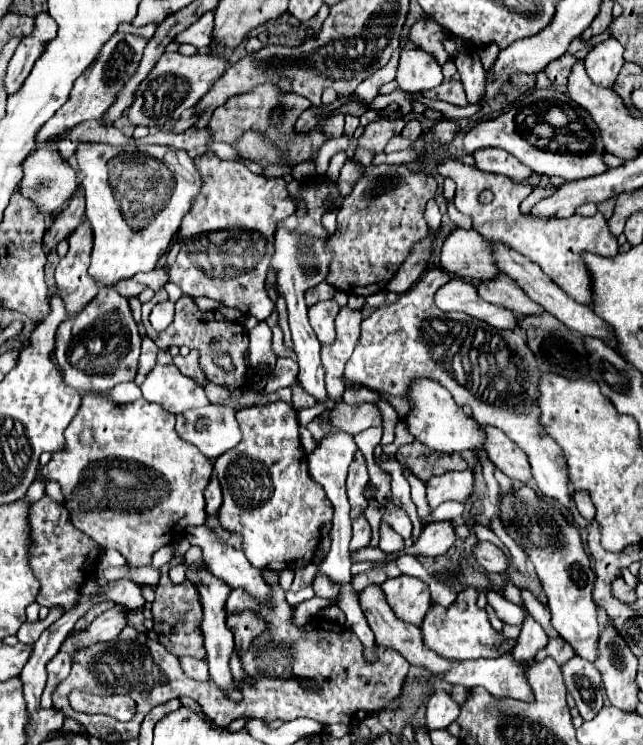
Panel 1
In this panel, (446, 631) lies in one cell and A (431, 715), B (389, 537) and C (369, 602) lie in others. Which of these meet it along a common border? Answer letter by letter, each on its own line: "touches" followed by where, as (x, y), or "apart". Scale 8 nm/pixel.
A: apart
B: apart
C: touches (431, 648)

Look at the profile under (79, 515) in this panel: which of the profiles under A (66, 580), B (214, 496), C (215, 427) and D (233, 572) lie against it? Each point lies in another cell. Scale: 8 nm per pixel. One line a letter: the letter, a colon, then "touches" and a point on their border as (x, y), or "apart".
A: touches (78, 529)
B: touches (204, 497)
C: touches (189, 442)
D: touches (192, 525)

